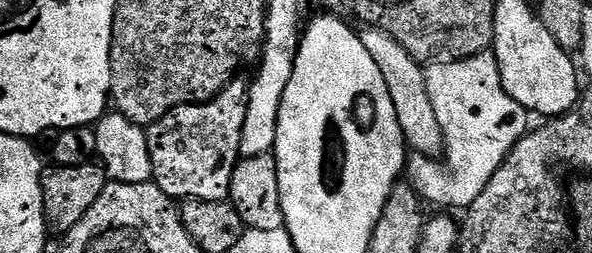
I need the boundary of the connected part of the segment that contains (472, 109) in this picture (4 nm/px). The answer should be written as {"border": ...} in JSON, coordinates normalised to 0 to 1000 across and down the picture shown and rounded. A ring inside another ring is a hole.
{"border":[[[818,206],[774,237],[742,237],[723,257],[720,281],[725,395],[731,395],[731,443],[738,443],[738,474],[748,498],[752,628],[762,668],[762,704],[748,688],[725,692],[721,751],[735,798],[755,798],[769,767],[772,794],[792,806],[813,775],[819,727],[833,711],[833,680],[846,664],[865,585],[867,407],[850,356],[834,209]]]}

